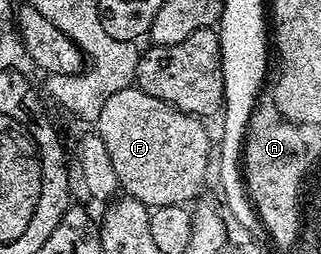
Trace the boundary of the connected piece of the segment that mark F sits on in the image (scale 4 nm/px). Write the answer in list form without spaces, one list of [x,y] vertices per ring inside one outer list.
[[[131,86],[116,90],[104,101],[96,131],[112,158],[121,191],[153,210],[173,204],[189,205],[202,188],[206,171],[212,168],[210,132],[197,116],[178,112],[170,104],[152,98]]]

